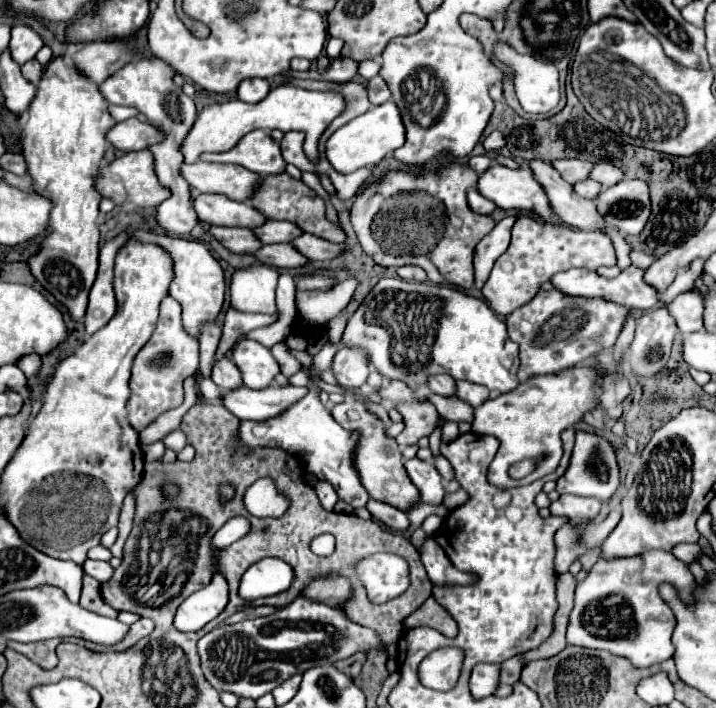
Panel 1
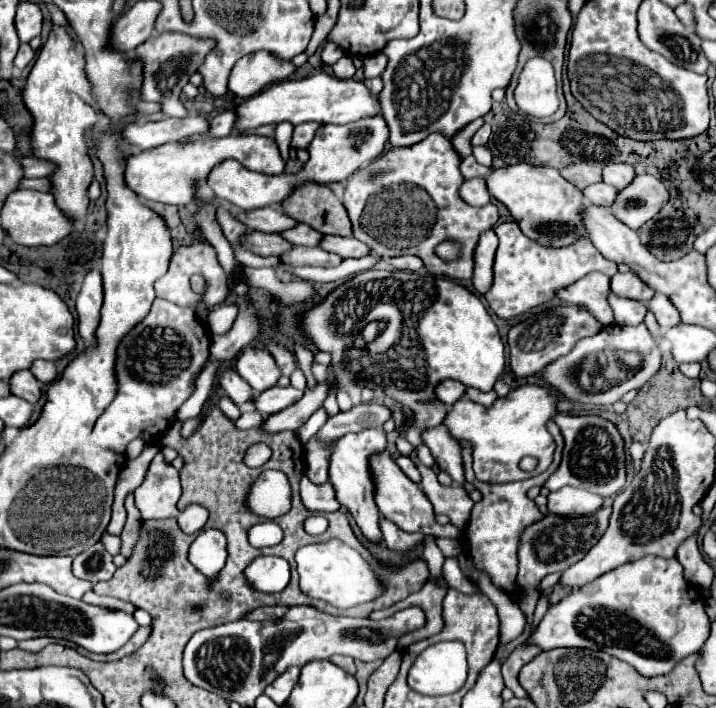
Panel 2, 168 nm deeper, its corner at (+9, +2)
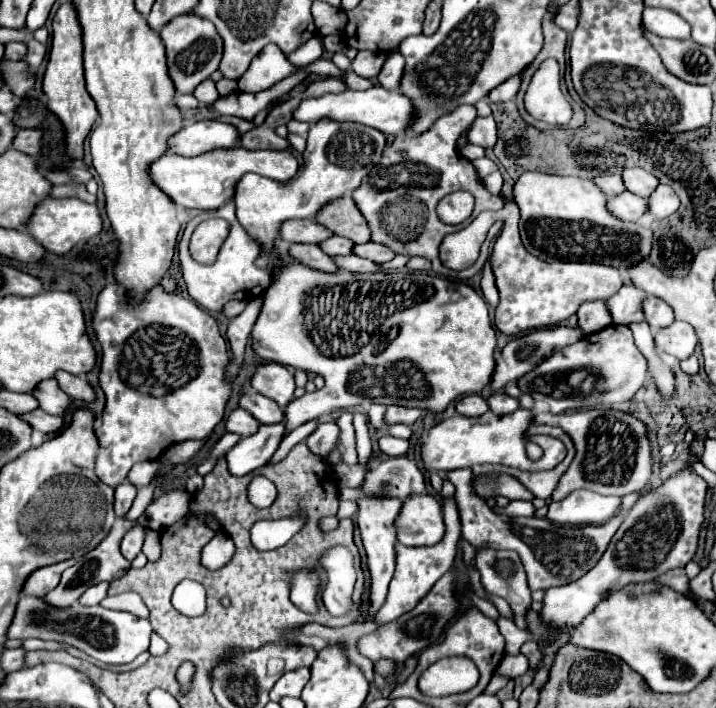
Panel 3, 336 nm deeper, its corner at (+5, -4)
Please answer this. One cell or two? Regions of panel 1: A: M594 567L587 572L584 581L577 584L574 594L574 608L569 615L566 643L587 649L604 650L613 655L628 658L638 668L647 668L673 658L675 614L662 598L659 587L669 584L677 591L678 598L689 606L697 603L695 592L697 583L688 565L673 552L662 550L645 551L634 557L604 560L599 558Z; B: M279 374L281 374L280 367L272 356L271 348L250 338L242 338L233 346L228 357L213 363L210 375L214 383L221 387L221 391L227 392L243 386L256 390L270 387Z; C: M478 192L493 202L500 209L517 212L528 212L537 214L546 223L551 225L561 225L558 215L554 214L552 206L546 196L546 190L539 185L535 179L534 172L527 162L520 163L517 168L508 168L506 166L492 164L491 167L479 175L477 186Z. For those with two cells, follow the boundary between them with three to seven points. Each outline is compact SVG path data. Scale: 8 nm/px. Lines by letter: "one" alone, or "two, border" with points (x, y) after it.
A: one
B: two, border (229, 355), (241, 373), (243, 385)
C: one

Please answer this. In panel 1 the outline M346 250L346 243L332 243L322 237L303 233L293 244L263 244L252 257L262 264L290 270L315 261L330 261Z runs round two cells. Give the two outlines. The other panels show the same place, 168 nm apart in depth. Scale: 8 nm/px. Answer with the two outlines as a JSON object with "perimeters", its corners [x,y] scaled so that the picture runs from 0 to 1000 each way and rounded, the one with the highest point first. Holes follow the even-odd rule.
{"perimeters":[[[[423,329],[409,345],[434,370],[466,367],[483,353],[483,343],[464,343],[434,329]]],[[[405,343],[367,345],[352,363],[366,373],[390,377],[394,381],[416,380],[434,373],[434,366],[429,366],[411,345]]]]}

